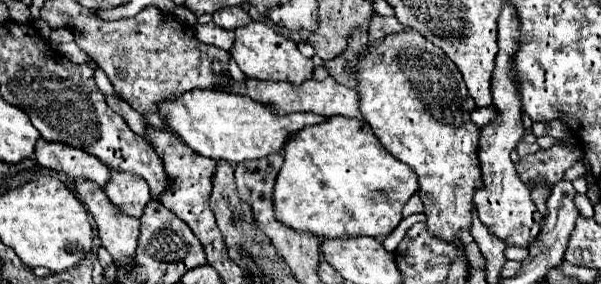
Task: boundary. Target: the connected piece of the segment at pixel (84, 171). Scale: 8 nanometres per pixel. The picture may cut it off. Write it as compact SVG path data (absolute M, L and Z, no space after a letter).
M39 138L35 144L35 160L45 168L67 174L71 180L85 176L97 182L99 186L105 186L111 174L109 168L93 154L87 154L85 150L61 142L45 142L43 138Z

